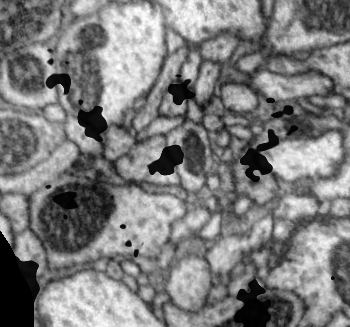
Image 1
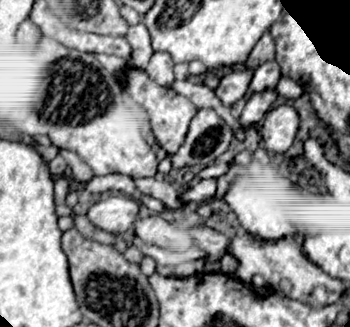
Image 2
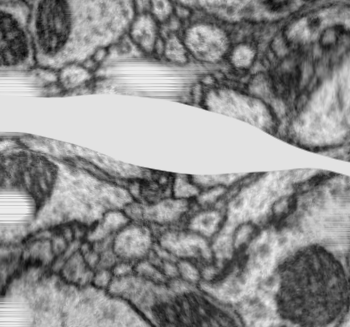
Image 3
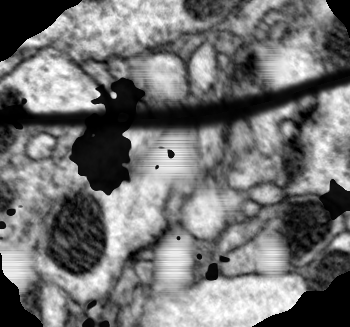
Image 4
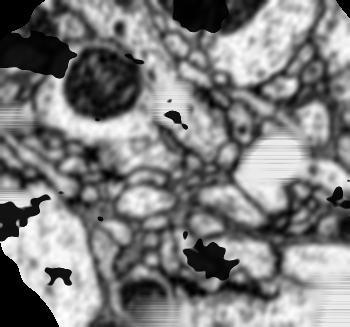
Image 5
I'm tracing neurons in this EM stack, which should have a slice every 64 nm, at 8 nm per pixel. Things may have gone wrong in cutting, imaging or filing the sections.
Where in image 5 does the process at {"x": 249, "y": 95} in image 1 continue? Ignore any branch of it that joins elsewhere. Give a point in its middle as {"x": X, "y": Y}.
{"x": 309, "y": 124}

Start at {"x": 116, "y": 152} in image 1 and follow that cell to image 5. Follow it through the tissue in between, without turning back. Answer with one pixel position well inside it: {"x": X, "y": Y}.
{"x": 197, "y": 58}

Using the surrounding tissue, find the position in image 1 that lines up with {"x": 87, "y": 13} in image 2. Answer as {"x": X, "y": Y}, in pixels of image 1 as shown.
{"x": 25, "y": 148}

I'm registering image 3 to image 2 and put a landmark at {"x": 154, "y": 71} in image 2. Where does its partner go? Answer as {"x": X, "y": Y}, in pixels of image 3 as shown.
{"x": 73, "y": 85}

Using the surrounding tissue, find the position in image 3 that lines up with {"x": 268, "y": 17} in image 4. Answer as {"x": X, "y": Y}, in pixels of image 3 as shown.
{"x": 334, "y": 31}

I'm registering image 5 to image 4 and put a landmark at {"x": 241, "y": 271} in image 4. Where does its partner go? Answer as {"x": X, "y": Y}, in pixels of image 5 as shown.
{"x": 93, "y": 248}

